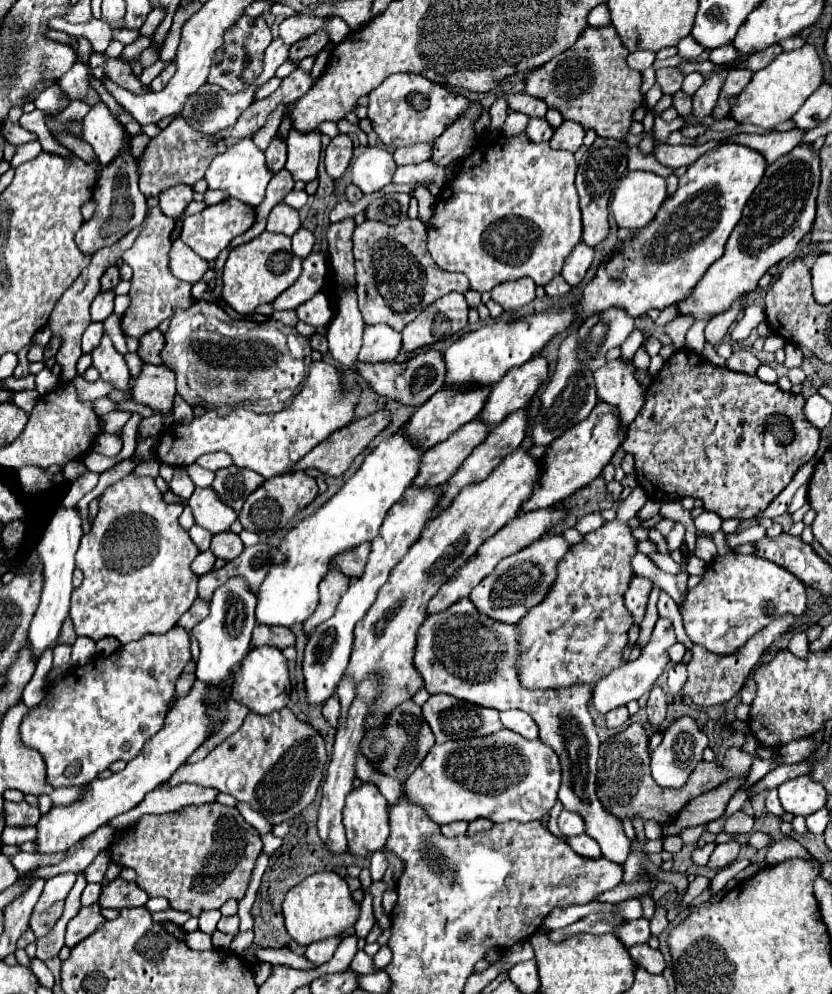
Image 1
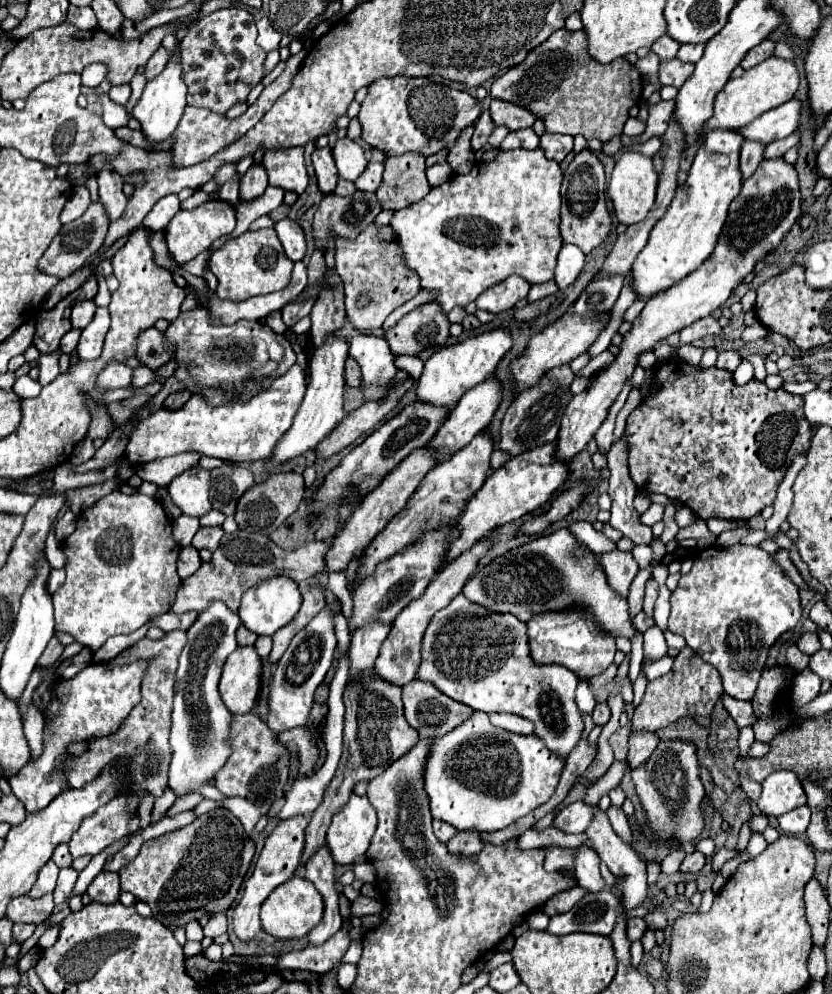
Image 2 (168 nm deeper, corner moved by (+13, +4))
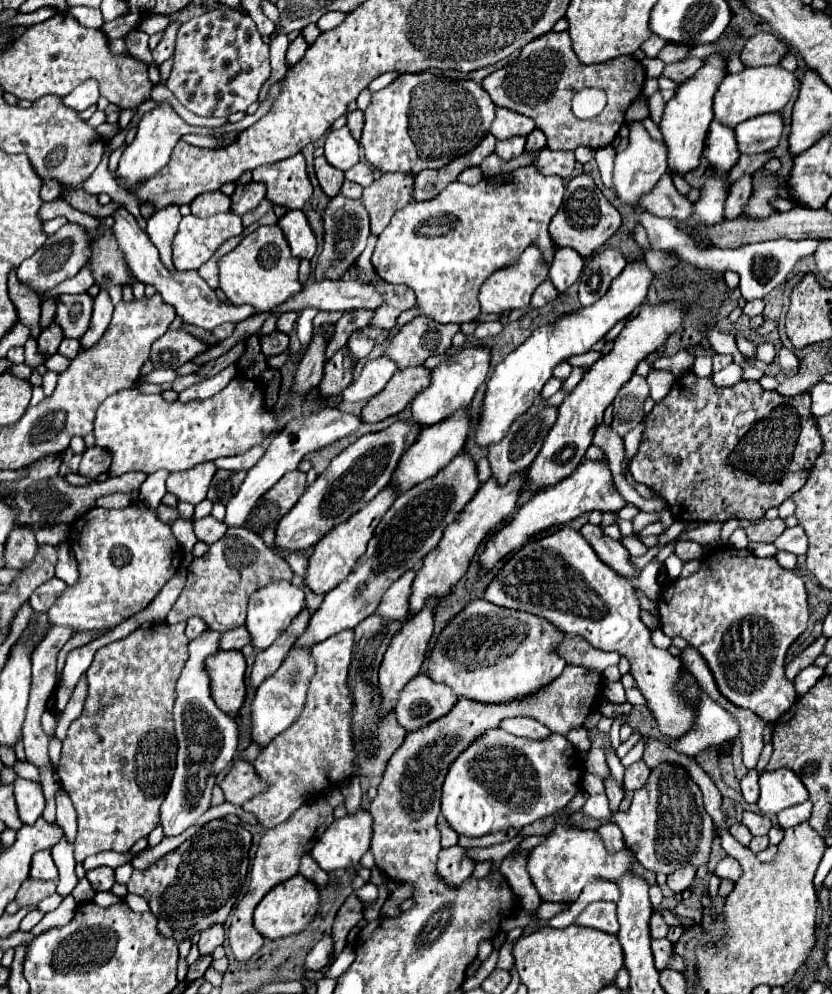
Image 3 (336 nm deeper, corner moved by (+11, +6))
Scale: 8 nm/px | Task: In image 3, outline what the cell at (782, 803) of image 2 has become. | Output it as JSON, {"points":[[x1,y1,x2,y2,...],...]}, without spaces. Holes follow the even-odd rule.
{"points":[[776,769,760,775,760,799,756,805,764,815,778,815,796,803,804,803,806,799,808,791,794,771]]}

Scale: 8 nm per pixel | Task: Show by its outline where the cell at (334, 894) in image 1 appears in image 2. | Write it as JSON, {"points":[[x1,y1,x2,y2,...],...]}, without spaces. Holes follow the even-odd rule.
{"points":[[292,877,290,881,286,881,286,885,280,885,262,903,260,919,262,919,262,929,266,933,270,933,278,939,300,939,320,923,322,913,324,913,324,901,322,901,322,895,318,895,316,887,306,879]]}

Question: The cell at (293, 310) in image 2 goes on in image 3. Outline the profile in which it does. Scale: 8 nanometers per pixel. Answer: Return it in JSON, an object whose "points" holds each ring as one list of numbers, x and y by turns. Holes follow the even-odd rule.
{"points":[[284,313,280,319,278,319,278,331,282,331,282,333,290,333,292,329,294,329,294,323,296,323,296,319,298,319,298,313]]}

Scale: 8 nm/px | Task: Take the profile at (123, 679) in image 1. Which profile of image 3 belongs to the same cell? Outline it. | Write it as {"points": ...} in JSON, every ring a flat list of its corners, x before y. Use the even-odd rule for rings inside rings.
{"points":[[16,777,14,795,16,795,16,805,18,805,22,823,34,823,42,815,44,805,46,805,42,785,30,779]]}

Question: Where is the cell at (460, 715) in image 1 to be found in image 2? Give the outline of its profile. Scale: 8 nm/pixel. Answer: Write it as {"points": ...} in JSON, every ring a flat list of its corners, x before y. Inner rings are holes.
{"points":[[414,679,408,685,402,687,402,703,404,703,404,717,412,729,418,731,422,739,428,737,442,737,454,727,462,725,474,711,468,705,462,705,450,697,446,697,442,691,438,691,434,685]]}

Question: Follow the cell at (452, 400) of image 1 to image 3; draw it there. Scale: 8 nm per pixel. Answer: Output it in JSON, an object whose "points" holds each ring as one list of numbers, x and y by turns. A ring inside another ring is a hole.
{"points":[[396,421,382,431,362,435,356,443,346,447,338,457,332,459,328,469,312,485,306,487,304,495,292,507,292,511,282,517,276,527,276,545,290,551,306,549,310,545,316,545,334,525,354,515,360,507,364,507,366,501,374,499,378,491,388,485,400,457,410,445,416,443,420,431,422,427,414,421]]}

